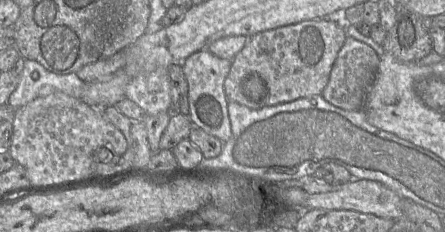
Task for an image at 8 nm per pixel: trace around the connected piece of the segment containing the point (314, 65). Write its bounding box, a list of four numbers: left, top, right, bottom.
[224,16,347,109]

